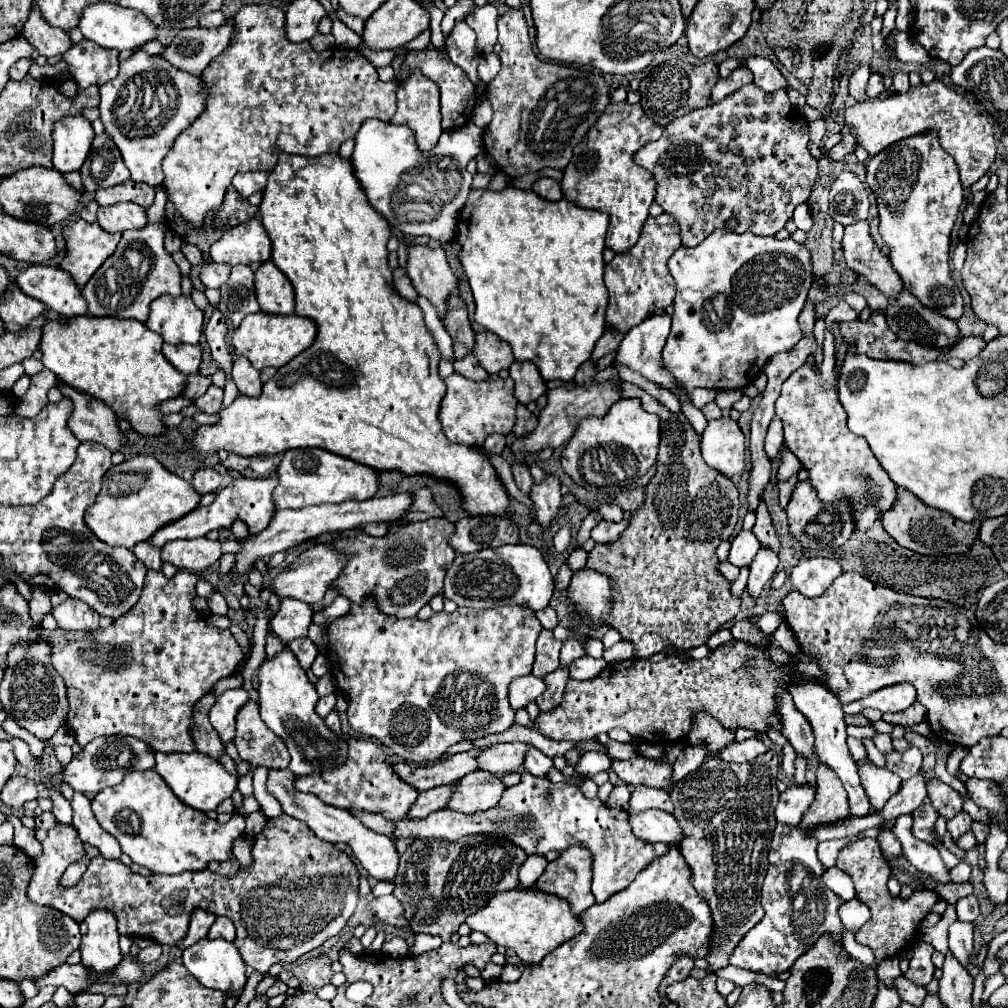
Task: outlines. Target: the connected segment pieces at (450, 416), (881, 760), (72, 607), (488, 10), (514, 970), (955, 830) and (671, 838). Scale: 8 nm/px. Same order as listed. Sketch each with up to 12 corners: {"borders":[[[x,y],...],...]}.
{"borders":[[[445,378],[439,422],[457,444],[511,434],[513,380]],[[872,739],[862,742],[868,758],[877,766],[886,767],[885,758]],[[77,598],[53,608],[65,630],[97,630],[99,612]],[[495,4],[477,8],[465,22],[477,34],[481,54],[497,42]],[[505,964],[499,980],[515,982],[523,964]],[[959,812],[947,822],[953,840],[971,828],[971,816]],[[669,812],[631,816],[645,842],[681,846],[683,830]]]}

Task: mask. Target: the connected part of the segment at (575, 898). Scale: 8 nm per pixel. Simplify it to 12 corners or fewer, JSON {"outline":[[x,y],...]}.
{"outline":[[563,850],[539,880],[575,916],[595,904],[591,852]]}

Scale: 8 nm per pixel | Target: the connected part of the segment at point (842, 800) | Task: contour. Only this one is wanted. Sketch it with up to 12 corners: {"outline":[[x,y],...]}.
{"outline":[[819,764],[817,794],[805,828],[849,814],[839,776]]}

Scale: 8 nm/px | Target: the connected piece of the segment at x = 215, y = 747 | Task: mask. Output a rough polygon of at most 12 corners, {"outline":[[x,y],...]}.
{"outline":[[215,694],[195,706],[193,736],[197,750],[219,760],[225,746],[211,728],[207,712]]}

